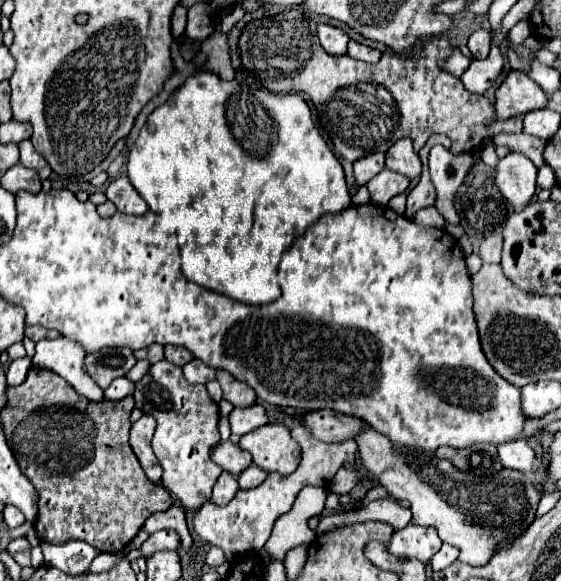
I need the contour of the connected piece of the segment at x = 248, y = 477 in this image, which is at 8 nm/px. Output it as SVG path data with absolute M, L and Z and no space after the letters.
M250 465L248 469L244 469L240 475L238 475L238 485L240 489L252 489L252 487L258 487L264 479L266 479L266 471L256 467L256 465Z

